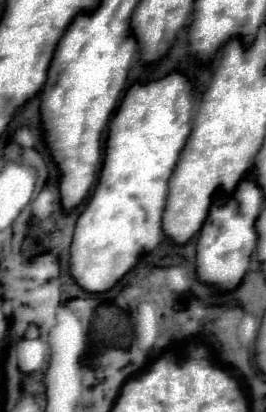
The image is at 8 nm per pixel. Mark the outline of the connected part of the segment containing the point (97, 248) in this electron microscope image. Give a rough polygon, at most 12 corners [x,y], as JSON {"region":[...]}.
{"region":[[179,72],[127,88],[69,272],[111,290],[163,240],[191,132]]}

